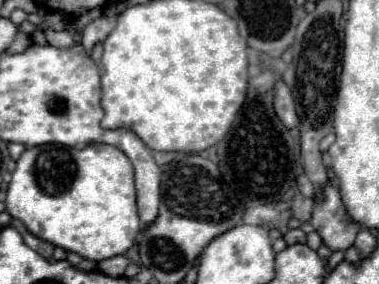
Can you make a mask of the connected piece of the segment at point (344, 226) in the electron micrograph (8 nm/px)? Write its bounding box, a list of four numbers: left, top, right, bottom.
[308,185,360,249]

